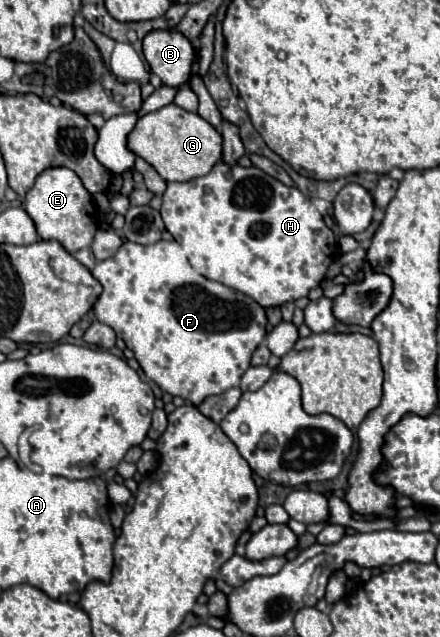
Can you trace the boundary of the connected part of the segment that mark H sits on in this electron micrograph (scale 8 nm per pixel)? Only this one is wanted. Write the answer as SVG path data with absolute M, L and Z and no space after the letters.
M218 161L204 177L168 183L162 195L160 215L174 241L180 243L186 251L186 259L200 275L252 297L262 307L278 307L306 297L326 275L336 251L334 233L326 227L310 199L304 197L300 189L280 183L258 167L240 167Z

